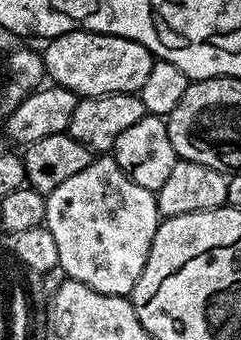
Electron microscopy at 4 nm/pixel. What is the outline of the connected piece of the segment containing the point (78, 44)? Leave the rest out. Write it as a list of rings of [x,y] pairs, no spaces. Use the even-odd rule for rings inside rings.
[[[72,30],[60,34],[58,38],[48,39],[44,46],[43,61],[46,75],[56,85],[75,92],[78,99],[108,94],[136,94],[143,88],[143,83],[147,80],[147,75],[151,72],[155,61],[153,53],[135,40],[127,40],[123,36],[114,34],[96,34],[90,30]]]

